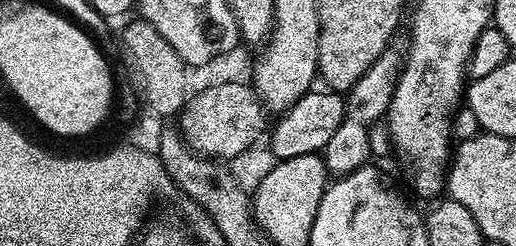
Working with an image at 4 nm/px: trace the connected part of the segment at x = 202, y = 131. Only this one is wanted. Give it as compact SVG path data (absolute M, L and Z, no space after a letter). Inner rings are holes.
M249 83L218 84L189 97L178 118L180 134L195 153L228 162L263 137L264 114L265 107Z

